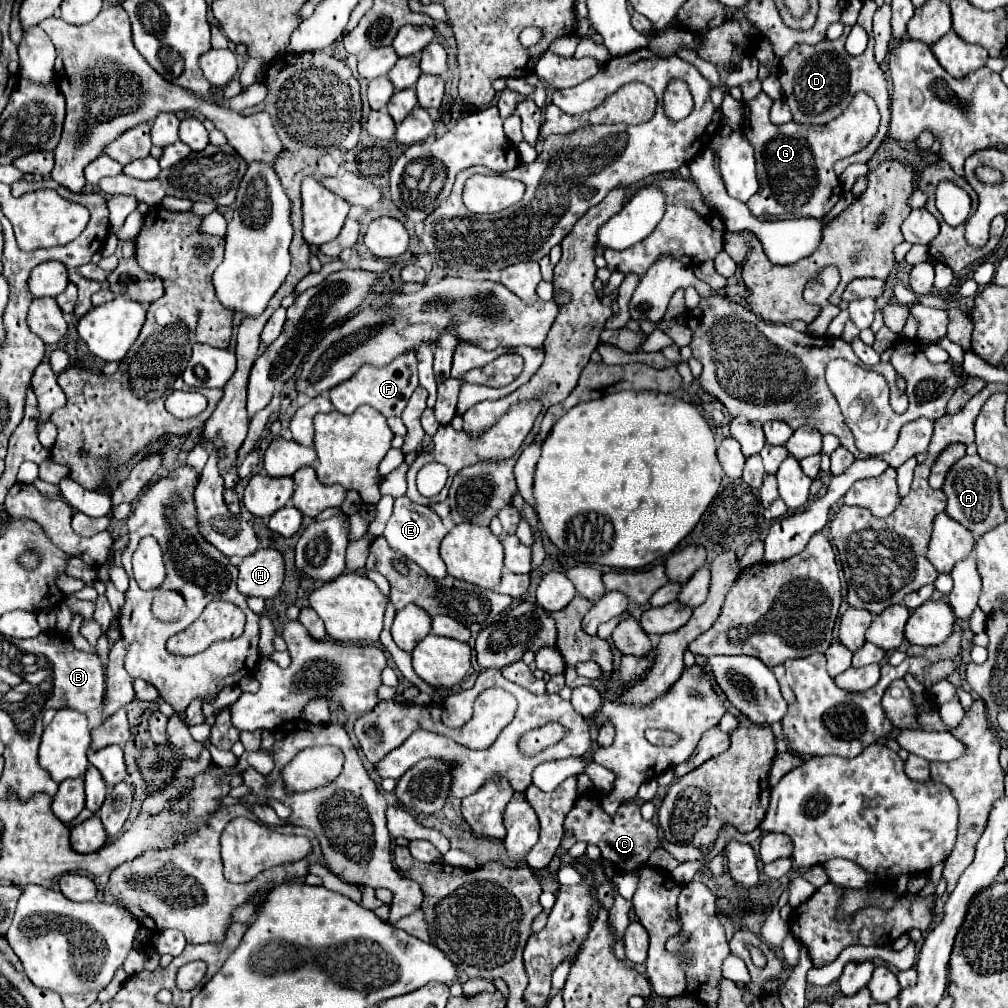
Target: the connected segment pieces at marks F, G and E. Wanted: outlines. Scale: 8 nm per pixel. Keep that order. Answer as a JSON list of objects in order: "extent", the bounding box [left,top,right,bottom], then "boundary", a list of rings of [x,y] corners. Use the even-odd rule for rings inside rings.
[{"extent":[329,351,419,417],"boundary":[[[409,351],[409,353],[401,355],[399,359],[395,359],[389,367],[383,367],[383,369],[369,367],[369,365],[361,367],[351,379],[333,387],[329,391],[329,395],[331,395],[331,403],[341,413],[353,413],[361,405],[371,405],[377,411],[381,411],[385,417],[395,417],[395,415],[401,415],[401,411],[405,409],[405,405],[407,405],[411,393],[417,389],[417,385],[419,385],[417,359],[415,359],[415,351]]]},{"extent":[747,91,879,217],"boundary":[[[859,91],[845,111],[825,125],[783,123],[775,125],[769,119],[773,99],[759,93],[749,105],[749,133],[747,139],[755,149],[757,179],[761,189],[747,201],[755,217],[825,217],[837,203],[837,175],[833,165],[837,159],[849,157],[865,147],[879,129],[879,109],[871,95]]]},{"extent":[385,497,447,577],"boundary":[[[399,497],[395,499],[395,509],[393,509],[393,517],[389,519],[387,527],[385,527],[385,539],[389,541],[389,547],[399,551],[405,559],[415,561],[419,567],[423,567],[427,571],[427,575],[431,577],[445,577],[445,563],[439,557],[439,543],[445,537],[447,529],[441,523],[439,515],[425,505],[417,505],[407,497]]]}]

